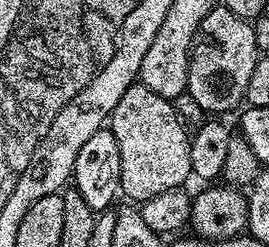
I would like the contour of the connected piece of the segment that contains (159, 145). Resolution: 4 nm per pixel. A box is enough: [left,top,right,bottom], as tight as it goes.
[111,82,193,202]

